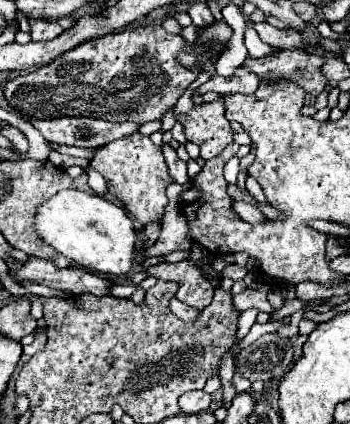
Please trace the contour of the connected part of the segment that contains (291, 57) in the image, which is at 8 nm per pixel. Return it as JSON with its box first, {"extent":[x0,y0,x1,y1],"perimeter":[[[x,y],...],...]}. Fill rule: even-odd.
{"extent":[244,51,326,97],"perimeter":[[[280,51],[272,57],[244,61],[244,67],[252,69],[260,79],[278,79],[284,77],[300,85],[306,93],[318,97],[326,87],[326,77],[322,75],[324,57],[320,53],[306,51]]]}

